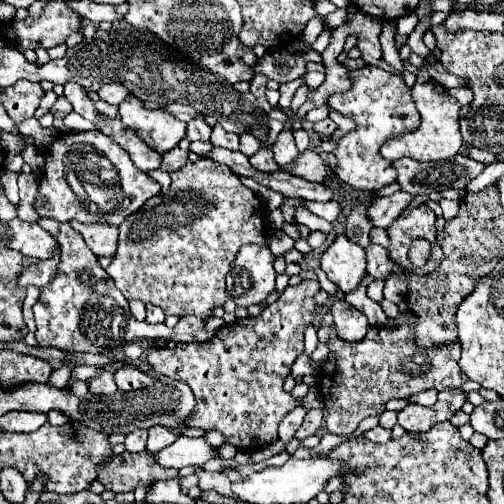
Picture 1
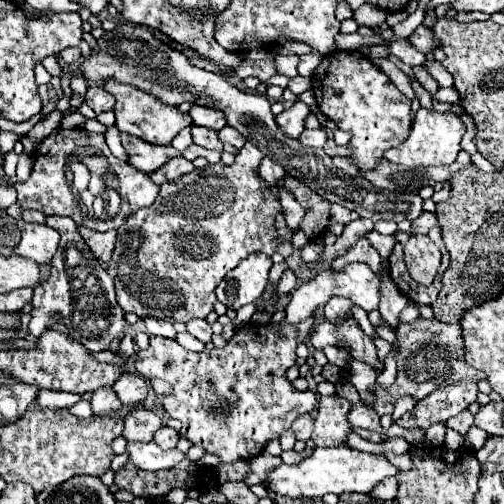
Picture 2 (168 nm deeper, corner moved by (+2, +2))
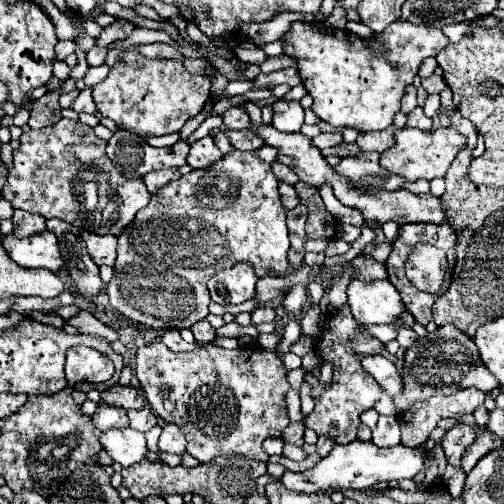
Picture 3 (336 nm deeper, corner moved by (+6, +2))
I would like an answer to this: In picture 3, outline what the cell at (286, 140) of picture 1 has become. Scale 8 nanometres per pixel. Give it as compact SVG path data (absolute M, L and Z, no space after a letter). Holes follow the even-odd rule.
M275 100L273 102L273 122L275 128L283 132L299 132L303 126L303 108L295 100Z

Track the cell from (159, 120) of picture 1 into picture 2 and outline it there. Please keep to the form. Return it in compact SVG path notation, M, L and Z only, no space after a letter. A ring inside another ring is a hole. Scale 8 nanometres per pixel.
M113 80L105 82L103 88L107 92L111 92L117 102L115 102L115 126L119 128L119 132L127 132L127 134L133 134L137 138L143 138L145 142L151 142L151 144L171 144L171 140L187 126L191 126L191 118L189 114L181 114L175 106L167 106L167 104L161 104L157 98L153 98L151 94L135 88L135 86L127 86L127 84L117 84Z

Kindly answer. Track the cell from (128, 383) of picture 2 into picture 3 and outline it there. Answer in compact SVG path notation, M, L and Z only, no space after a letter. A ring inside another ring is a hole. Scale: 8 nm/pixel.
M115 384L113 388L101 392L101 402L107 406L123 408L123 410L141 410L145 406L143 396L137 388L121 386L121 384Z

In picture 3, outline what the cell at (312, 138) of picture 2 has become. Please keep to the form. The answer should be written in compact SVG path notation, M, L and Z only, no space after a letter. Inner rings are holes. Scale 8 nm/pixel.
M333 132L333 134L319 134L313 138L313 146L317 146L319 150L325 150L325 148L333 148L337 144L343 142L343 134L341 132Z

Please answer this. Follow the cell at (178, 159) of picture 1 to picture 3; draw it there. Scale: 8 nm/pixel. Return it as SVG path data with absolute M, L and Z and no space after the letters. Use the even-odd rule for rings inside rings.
M167 168L167 170L157 170L157 172L153 172L153 174L147 174L147 176L143 178L143 182L147 184L147 190L149 190L151 194L157 194L157 190L159 190L161 186L165 186L165 184L177 180L179 176L181 176L181 174L179 174L175 168Z

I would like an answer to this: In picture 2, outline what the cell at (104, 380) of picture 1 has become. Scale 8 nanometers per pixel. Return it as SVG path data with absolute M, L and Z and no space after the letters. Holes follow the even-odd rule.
M105 388L105 390L95 390L91 394L91 406L93 406L93 414L105 414L109 410L119 410L123 404L119 402L117 394L113 394L113 388Z

